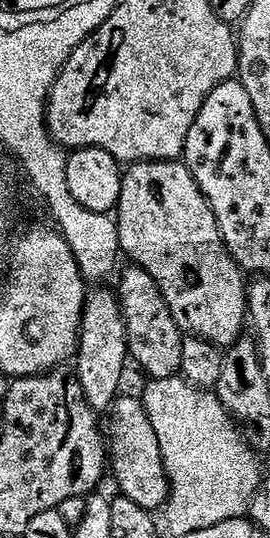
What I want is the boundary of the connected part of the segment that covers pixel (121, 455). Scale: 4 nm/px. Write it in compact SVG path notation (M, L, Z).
M121 394L112 404L108 417L106 447L110 452L110 475L120 486L119 494L134 501L134 505L142 505L142 509L159 512L159 507L161 510L168 501L168 474L158 445L158 433L154 433L154 425L150 425L143 398Z

